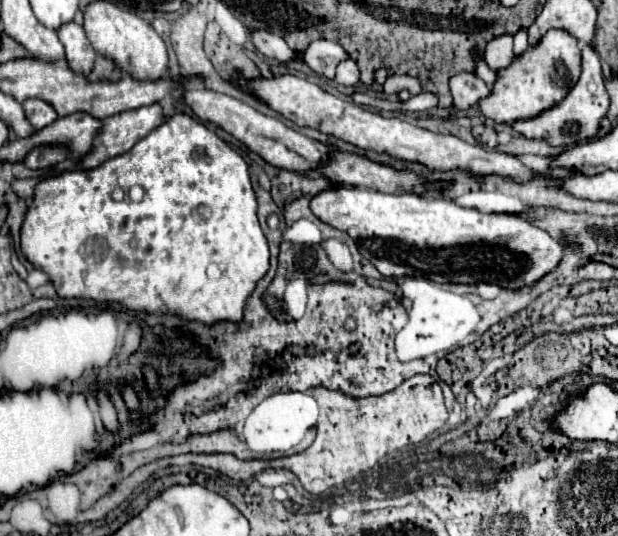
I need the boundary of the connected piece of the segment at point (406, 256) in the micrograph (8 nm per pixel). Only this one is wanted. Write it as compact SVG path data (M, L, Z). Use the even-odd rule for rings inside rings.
M336 186L320 192L310 202L312 212L326 224L348 232L360 248L360 254L370 260L386 278L428 278L436 284L498 284L508 290L534 286L546 274L558 268L564 246L550 238L546 230L526 222L514 214L484 214L472 208L462 208L448 198L422 200L418 194L384 194L356 186Z

